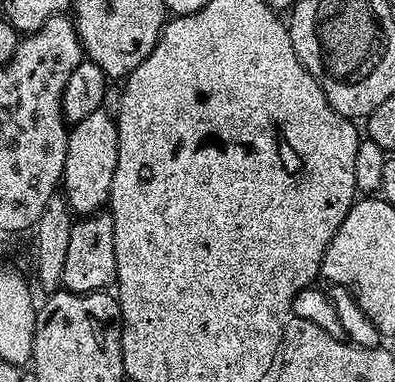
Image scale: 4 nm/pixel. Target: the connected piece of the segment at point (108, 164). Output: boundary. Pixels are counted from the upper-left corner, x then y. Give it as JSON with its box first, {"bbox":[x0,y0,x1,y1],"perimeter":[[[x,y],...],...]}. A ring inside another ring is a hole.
{"bbox":[62,110,118,216],"perimeter":[[[99,110],[90,113],[82,121],[78,121],[68,133],[68,148],[66,149],[66,165],[64,166],[64,177],[62,180],[62,194],[68,200],[68,207],[77,216],[97,214],[100,206],[108,203],[108,194],[114,181],[114,169],[118,165],[118,129],[116,120]]]}

